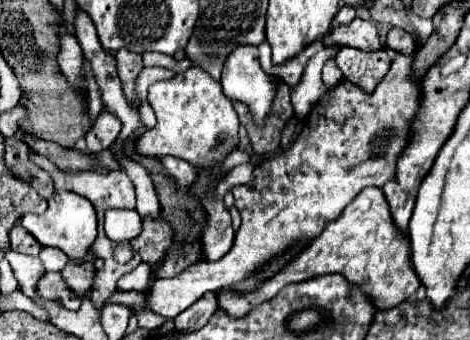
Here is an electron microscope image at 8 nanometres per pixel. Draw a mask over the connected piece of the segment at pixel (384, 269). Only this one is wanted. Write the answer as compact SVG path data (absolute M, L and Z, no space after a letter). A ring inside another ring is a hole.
M364 188L348 208L342 210L342 216L326 224L324 232L310 242L284 270L280 270L272 280L266 280L258 292L246 296L232 296L232 292L224 290L218 296L218 306L232 318L242 318L258 304L272 300L284 286L312 280L324 274L342 274L350 284L356 284L368 300L376 306L376 310L388 310L404 302L420 288L420 280L414 274L410 264L410 242L402 234L398 234L388 202L380 188Z

